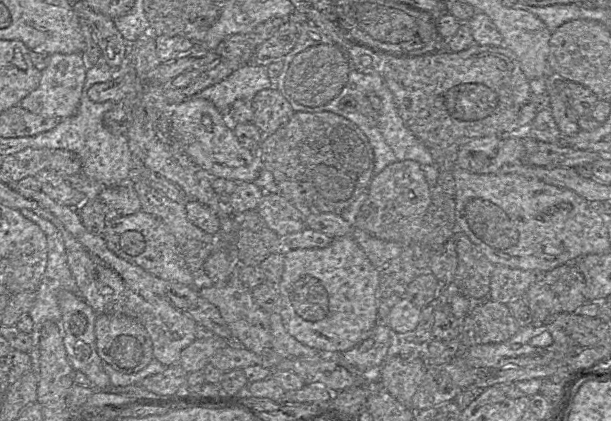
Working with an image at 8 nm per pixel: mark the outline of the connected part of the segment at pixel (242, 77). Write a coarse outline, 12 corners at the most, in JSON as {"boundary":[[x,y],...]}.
{"boundary":[[247,63],[191,99],[228,119],[239,98],[274,88],[267,66]]}

